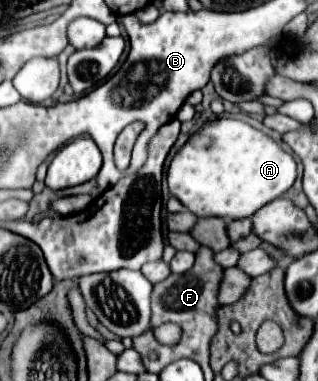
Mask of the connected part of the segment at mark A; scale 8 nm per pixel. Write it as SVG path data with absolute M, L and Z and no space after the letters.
M216 119L194 133L174 155L166 181L170 193L196 217L244 219L282 197L296 179L296 161L266 133L238 119Z

